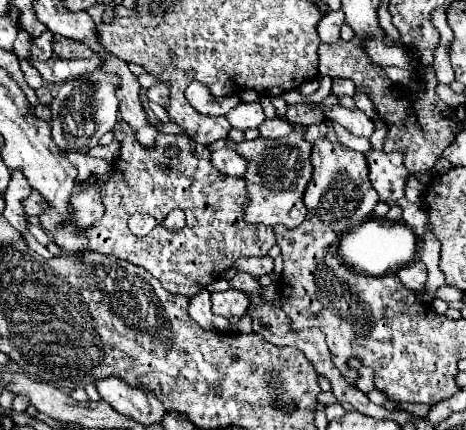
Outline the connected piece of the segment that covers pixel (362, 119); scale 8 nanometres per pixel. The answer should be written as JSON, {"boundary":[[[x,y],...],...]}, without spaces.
{"boundary":[[[341,104],[329,106],[329,108],[323,106],[323,116],[325,116],[325,120],[341,124],[343,128],[347,128],[355,136],[371,138],[371,134],[373,134],[373,122],[361,110],[357,110],[357,108],[349,110],[349,108],[341,106]]]}

